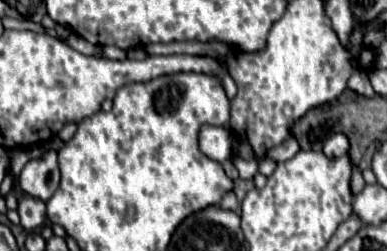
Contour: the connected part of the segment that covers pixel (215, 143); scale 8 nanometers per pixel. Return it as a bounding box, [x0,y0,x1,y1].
[199,125,231,161]

